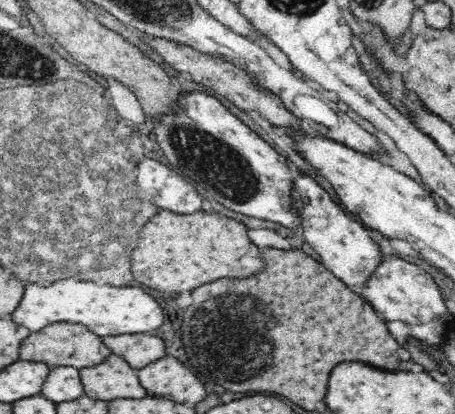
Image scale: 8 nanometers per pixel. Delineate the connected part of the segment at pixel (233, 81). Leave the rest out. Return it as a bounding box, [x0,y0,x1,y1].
[142,35,301,130]

